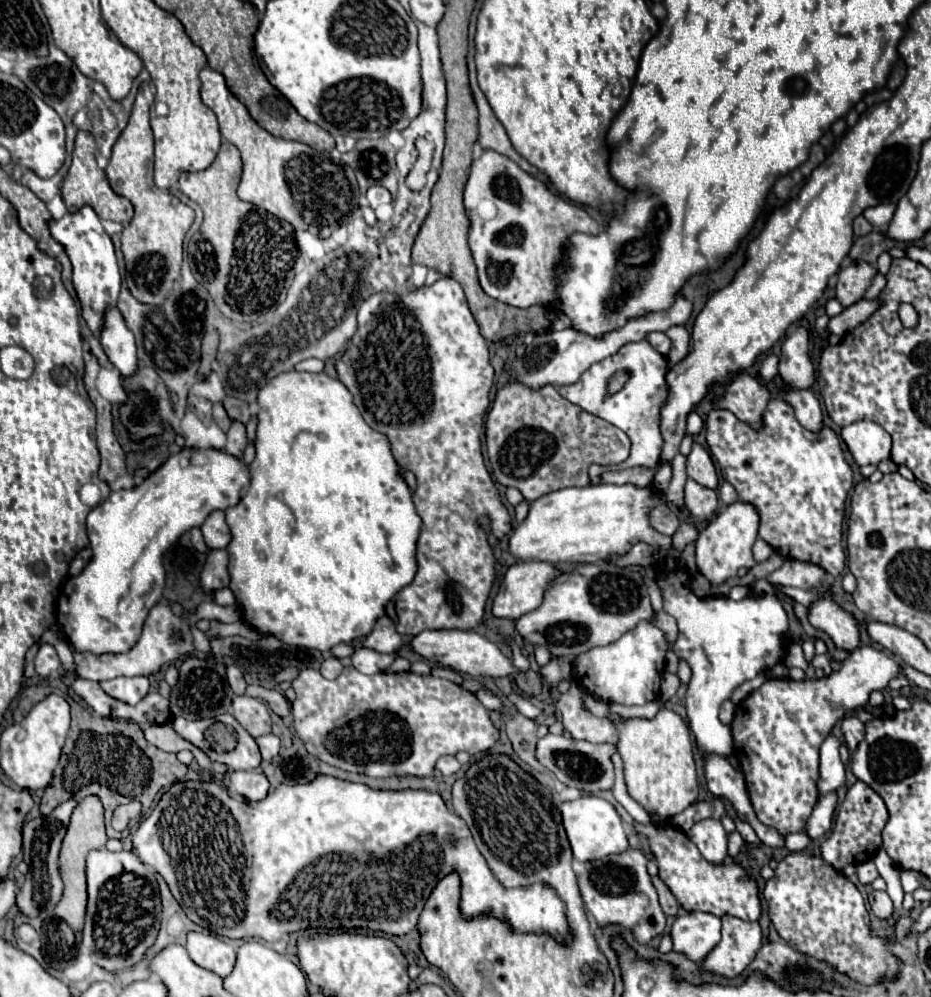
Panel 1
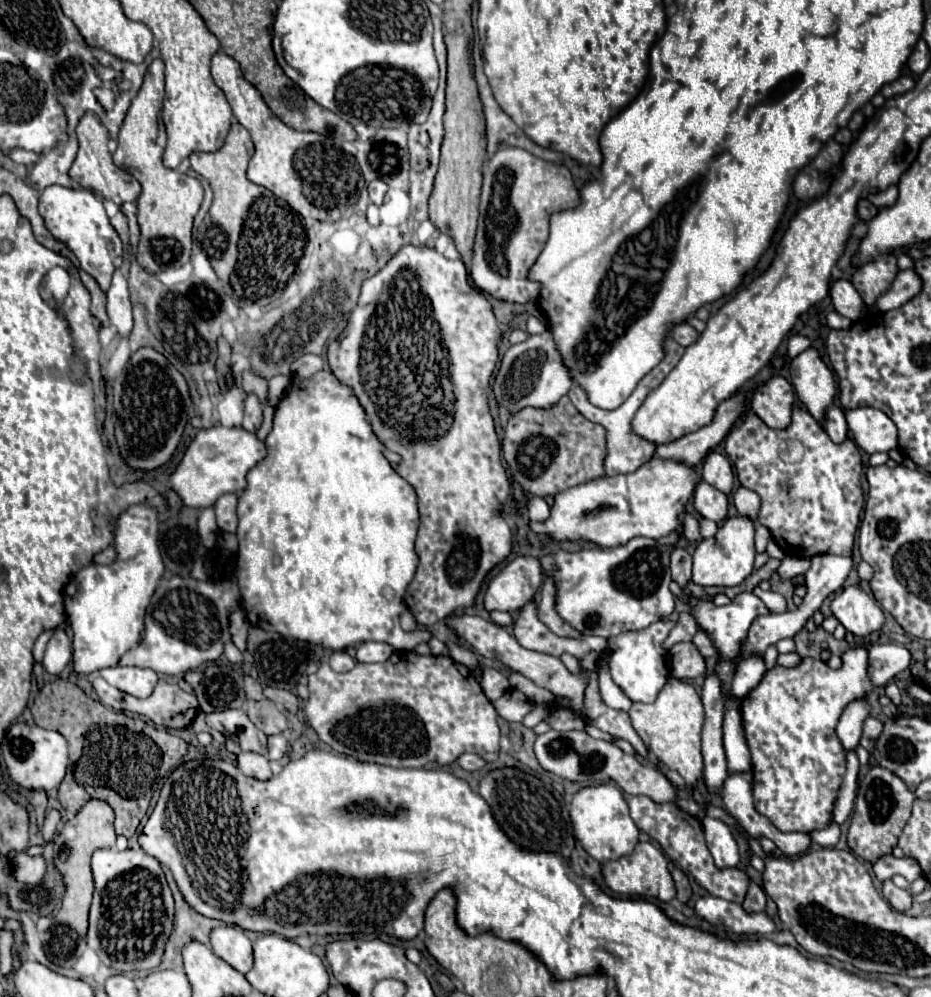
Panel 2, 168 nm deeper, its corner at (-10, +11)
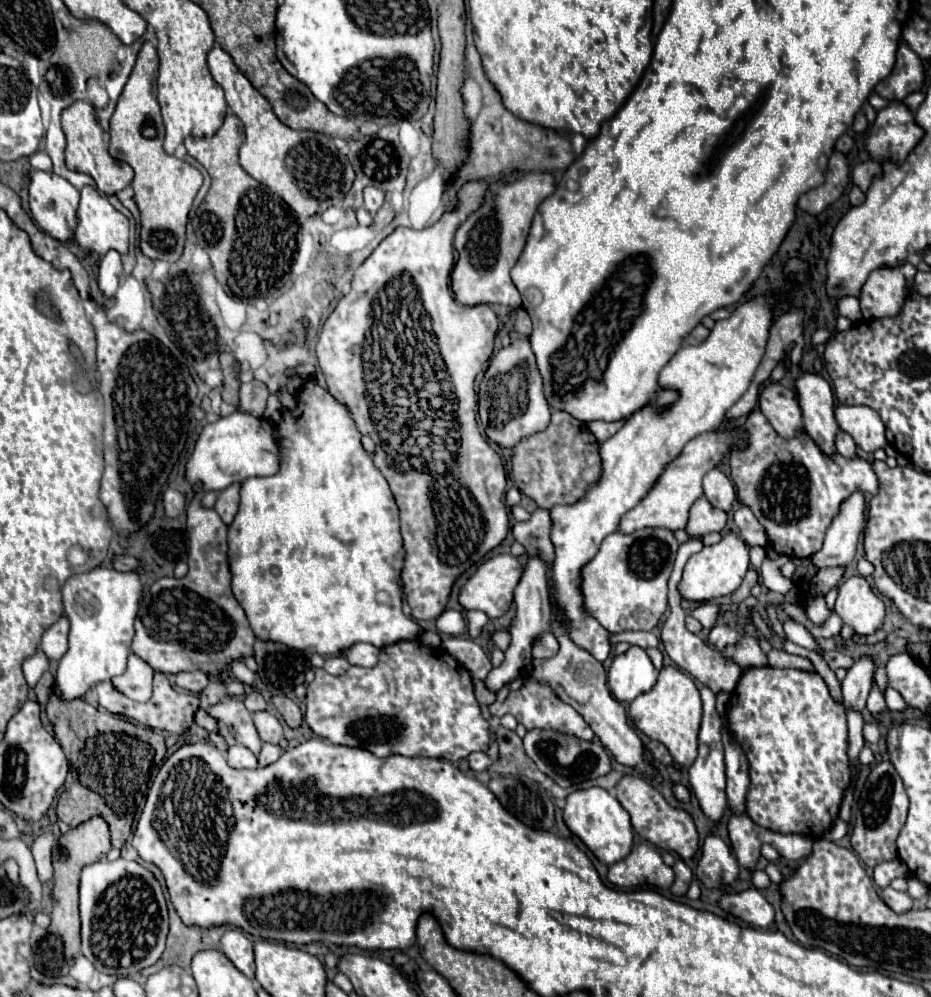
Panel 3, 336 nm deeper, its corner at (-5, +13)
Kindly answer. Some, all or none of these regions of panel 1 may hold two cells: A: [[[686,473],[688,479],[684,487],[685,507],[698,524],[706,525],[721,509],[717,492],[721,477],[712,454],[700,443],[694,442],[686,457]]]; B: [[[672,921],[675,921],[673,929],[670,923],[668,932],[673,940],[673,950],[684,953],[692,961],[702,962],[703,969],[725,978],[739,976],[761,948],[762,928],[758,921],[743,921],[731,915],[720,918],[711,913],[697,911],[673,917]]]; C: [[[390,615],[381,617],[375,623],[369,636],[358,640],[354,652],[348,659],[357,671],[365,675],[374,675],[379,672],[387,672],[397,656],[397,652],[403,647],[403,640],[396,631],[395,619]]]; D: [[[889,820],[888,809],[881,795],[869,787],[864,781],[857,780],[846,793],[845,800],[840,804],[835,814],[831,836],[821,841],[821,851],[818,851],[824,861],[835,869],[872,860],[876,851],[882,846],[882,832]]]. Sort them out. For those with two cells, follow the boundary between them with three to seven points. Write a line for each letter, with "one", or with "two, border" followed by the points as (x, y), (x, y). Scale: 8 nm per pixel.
A: two, border (688, 478), (690, 477), (699, 484), (716, 491)
B: two, border (722, 918), (720, 940), (702, 959), (702, 962)
C: two, border (357, 646), (368, 646), (378, 652), (396, 652)
D: one

